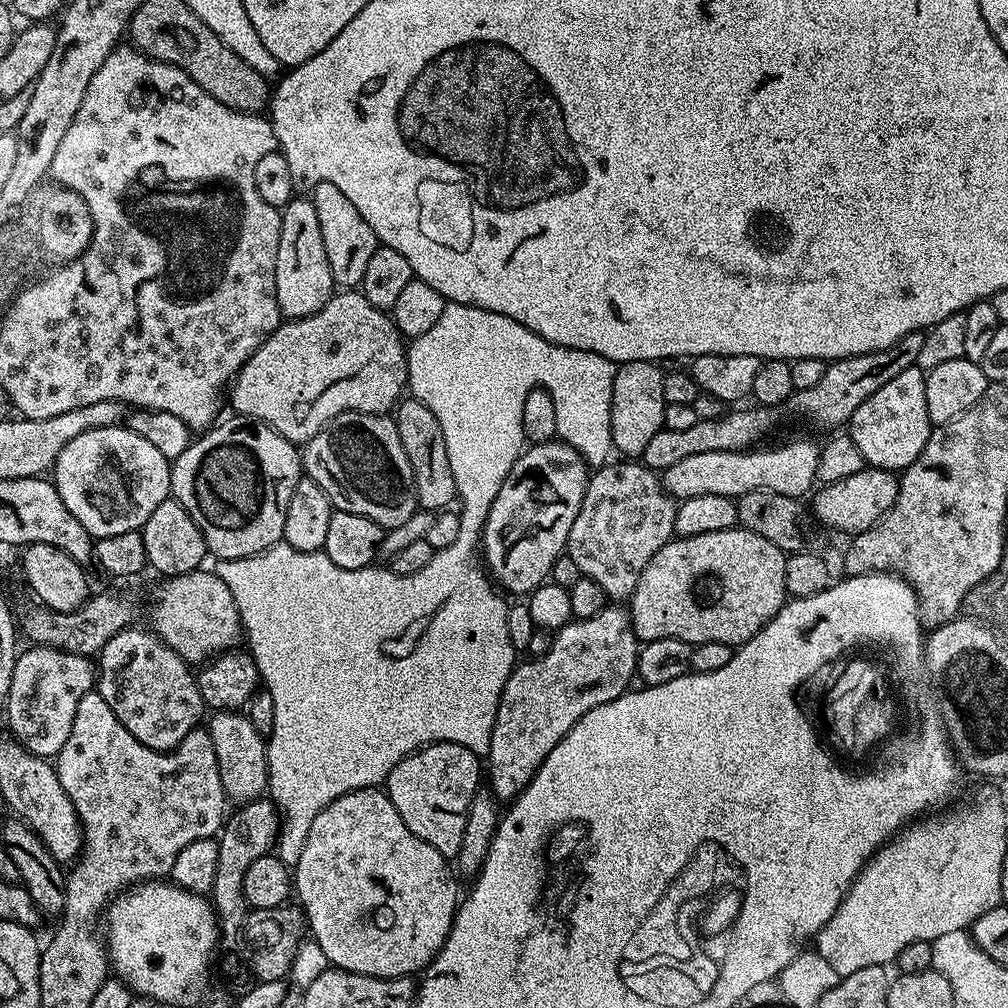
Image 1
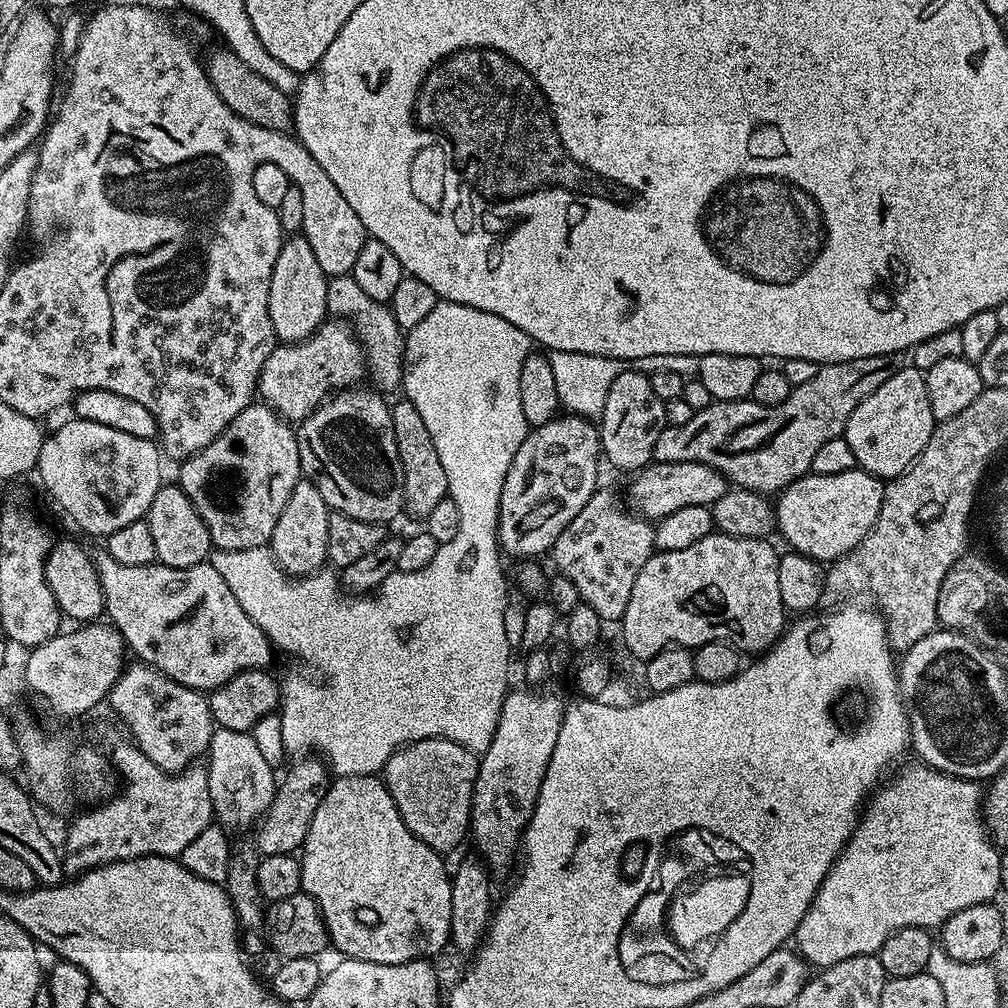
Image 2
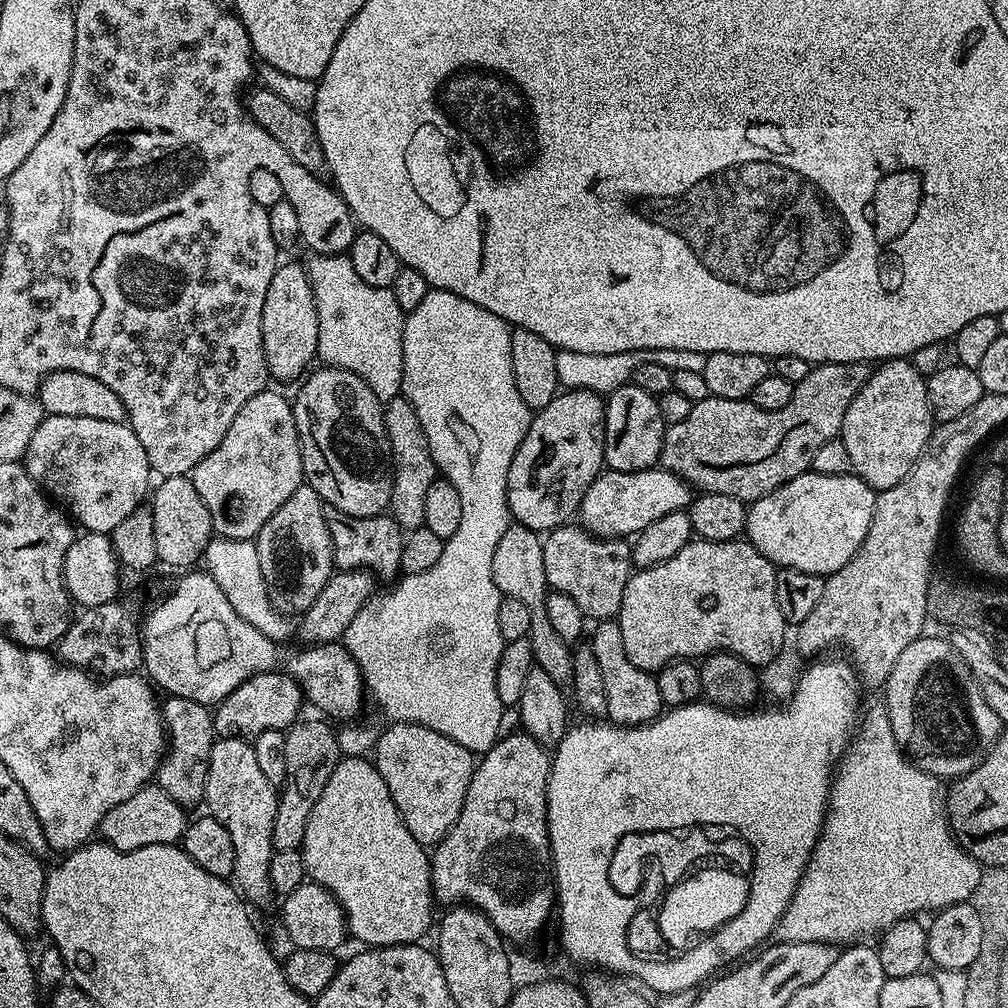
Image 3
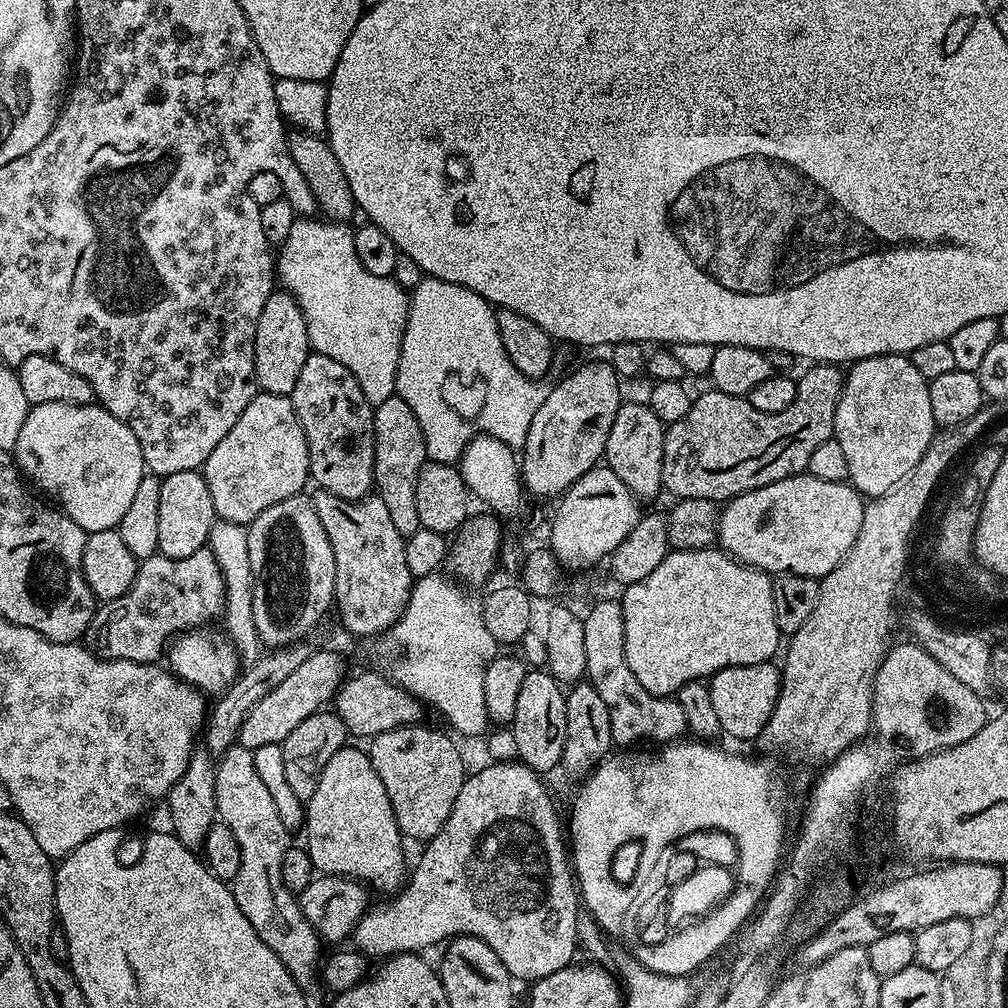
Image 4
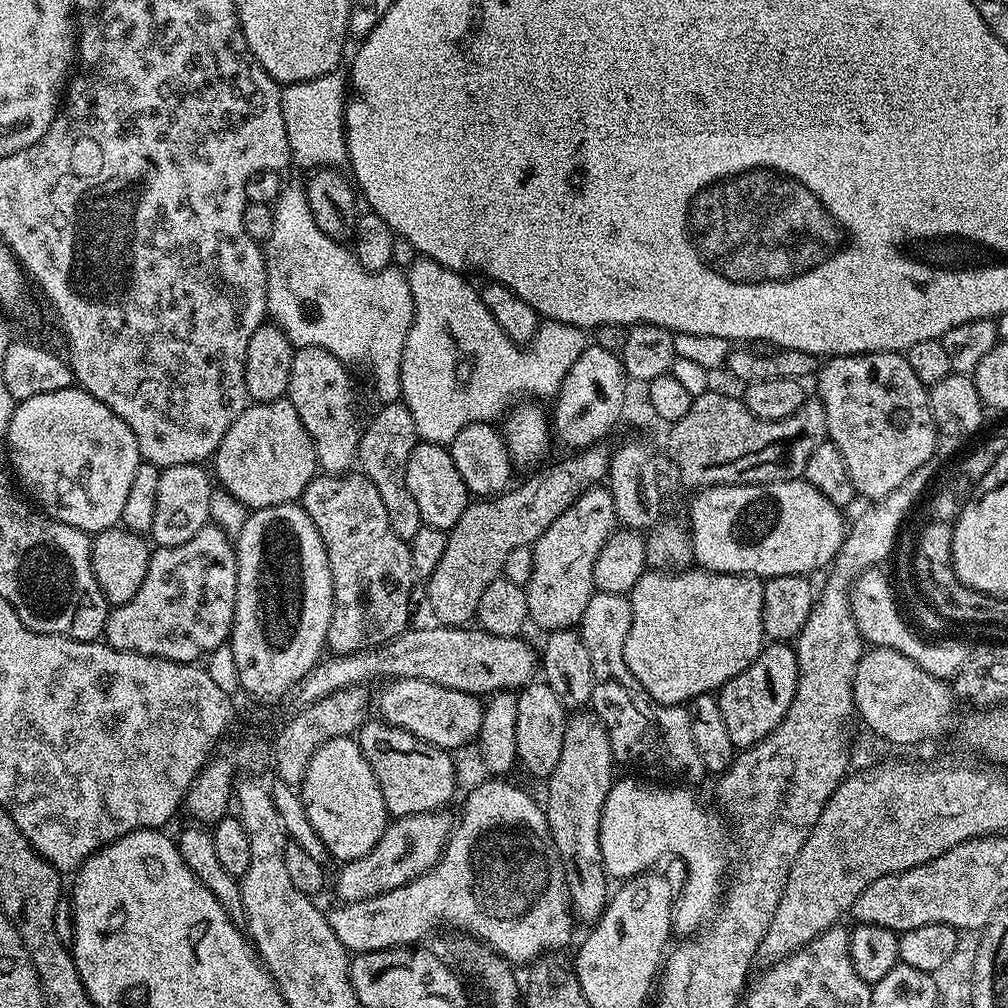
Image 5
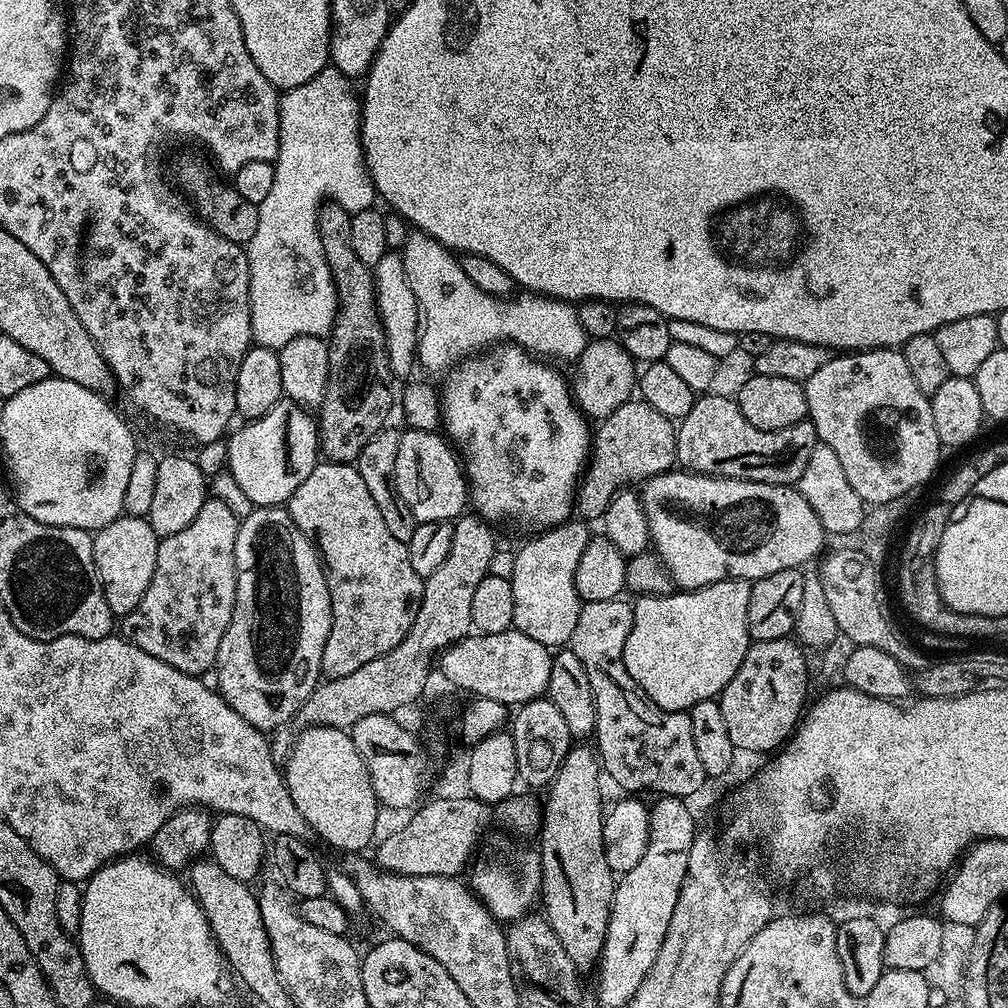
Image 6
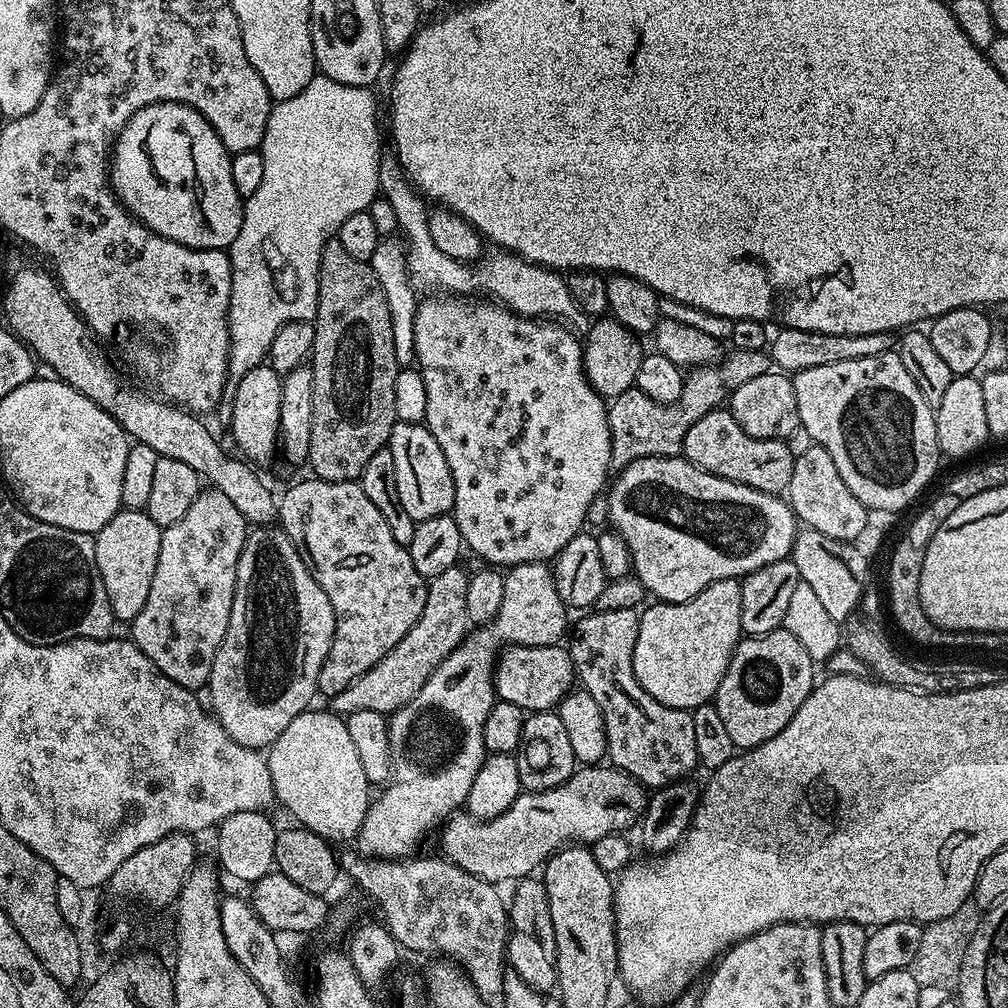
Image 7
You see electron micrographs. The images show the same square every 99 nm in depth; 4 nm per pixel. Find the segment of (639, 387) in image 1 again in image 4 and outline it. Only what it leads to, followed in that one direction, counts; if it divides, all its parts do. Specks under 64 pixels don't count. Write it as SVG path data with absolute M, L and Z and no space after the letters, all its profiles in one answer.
M628 401L623 403L614 424L611 426L610 436L604 451L605 465L614 470L618 478L622 478L627 488L635 494L637 499L652 498L663 489L661 470L664 465L664 434L666 428L654 414L647 403Z

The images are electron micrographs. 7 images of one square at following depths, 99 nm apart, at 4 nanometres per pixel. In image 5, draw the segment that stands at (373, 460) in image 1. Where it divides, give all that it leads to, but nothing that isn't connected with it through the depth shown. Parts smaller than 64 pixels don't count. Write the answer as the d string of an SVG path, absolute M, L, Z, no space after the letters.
M296 348L293 351L286 399L294 406L294 410L298 410L298 418L302 418L302 426L306 426L310 434L317 465L328 474L351 473L360 450L362 428L359 423L356 425L356 412L352 409L352 380L348 377L348 372L346 365L325 348Z

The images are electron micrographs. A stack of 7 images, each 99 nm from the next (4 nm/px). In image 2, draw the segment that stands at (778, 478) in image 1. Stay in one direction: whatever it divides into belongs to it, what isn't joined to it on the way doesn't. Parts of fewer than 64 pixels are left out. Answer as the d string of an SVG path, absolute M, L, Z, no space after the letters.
M697 460L665 464L652 462L635 478L637 480L628 488L627 503L639 515L653 522L666 519L670 514L674 514L674 510L682 510L682 506L711 506L718 502L718 498L722 498L722 494L726 494L730 487L721 472Z

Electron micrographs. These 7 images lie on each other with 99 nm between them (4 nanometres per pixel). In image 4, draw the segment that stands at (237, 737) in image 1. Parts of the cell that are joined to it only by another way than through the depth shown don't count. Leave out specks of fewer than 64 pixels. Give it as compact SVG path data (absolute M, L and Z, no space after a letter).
M233 746L226 750L218 760L216 767L216 815L219 823L234 830L234 838L238 838L238 846L242 854L242 866L238 866L238 874L230 881L234 894L234 902L238 902L238 910L250 918L254 930L258 930L258 938L278 954L278 958L286 966L293 979L301 986L307 986L312 979L317 979L318 969L322 964L322 941L314 926L306 922L300 909L297 893L291 892L282 882L282 854L290 846L290 830L282 826L282 818L278 818L278 809L274 806L274 798L270 798L270 790L258 778L258 770L254 770L254 758L251 748Z

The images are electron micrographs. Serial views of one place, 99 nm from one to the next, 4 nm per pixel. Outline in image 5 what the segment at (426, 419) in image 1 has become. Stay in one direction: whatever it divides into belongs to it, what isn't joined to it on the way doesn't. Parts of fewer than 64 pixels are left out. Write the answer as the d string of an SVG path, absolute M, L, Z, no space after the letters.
M403 402L386 404L377 407L372 421L363 425L360 433L360 450L358 468L365 478L374 482L378 494L382 498L382 506L386 506L386 518L390 518L390 530L398 534L398 538L411 541L418 530L425 527L422 514L418 514L418 502L410 498L410 490L406 486L406 462L418 443L414 418Z

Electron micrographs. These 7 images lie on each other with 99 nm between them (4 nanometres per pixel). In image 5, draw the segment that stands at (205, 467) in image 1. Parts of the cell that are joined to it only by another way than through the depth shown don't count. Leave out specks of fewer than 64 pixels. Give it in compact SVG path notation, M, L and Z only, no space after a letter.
M286 398L271 400L265 404L256 402L245 410L234 422L234 426L226 430L226 438L222 438L214 457L215 464L214 476L219 487L234 498L238 498L238 502L245 504L250 510L299 501L304 495L306 486L318 472L316 451L310 434L306 426L302 426L298 410L294 410L294 406Z

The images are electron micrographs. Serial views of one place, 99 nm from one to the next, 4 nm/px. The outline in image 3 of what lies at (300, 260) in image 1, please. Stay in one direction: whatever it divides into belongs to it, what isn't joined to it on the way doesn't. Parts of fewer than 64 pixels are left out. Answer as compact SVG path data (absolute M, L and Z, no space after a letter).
M284 264L277 267L274 278L270 278L270 290L266 290L266 302L262 302L262 346L268 367L269 377L276 380L296 380L309 371L308 363L318 356L318 310L316 299L312 293L312 283L308 277L308 269L301 264Z

